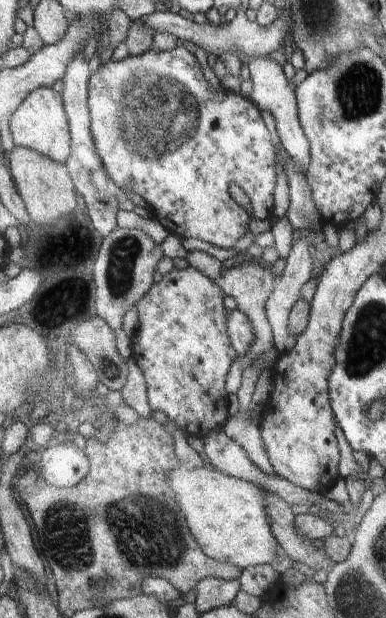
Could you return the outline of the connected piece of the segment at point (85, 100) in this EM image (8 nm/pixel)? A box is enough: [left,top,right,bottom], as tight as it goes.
[62,43,120,238]

